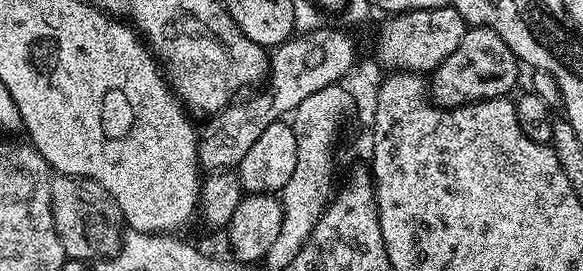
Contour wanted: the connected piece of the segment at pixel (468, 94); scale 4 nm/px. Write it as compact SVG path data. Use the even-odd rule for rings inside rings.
M471 26L461 36L461 44L453 56L445 59L429 78L429 97L436 106L450 108L464 106L466 102L480 102L486 98L502 98L510 95L519 78L521 63L515 54L487 26Z

